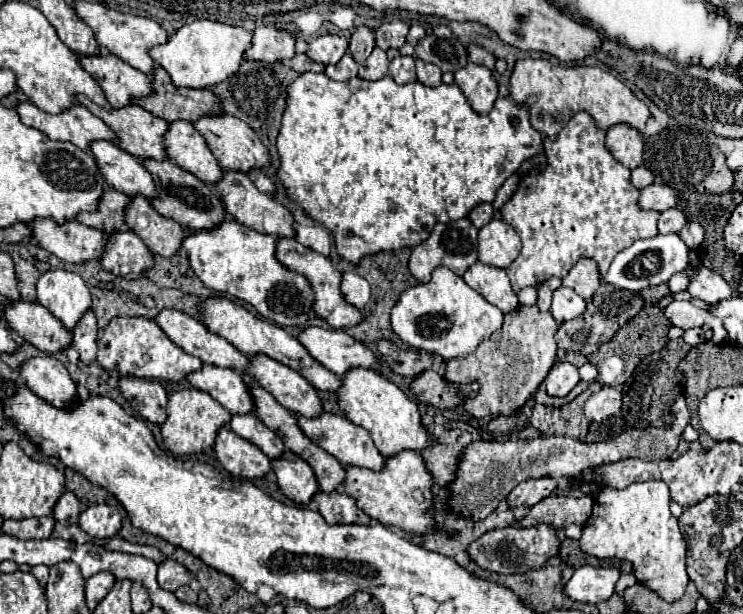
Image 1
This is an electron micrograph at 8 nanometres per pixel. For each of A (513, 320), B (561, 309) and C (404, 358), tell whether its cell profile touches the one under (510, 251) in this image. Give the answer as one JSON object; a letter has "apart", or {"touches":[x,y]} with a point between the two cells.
{"A":"apart","B":"apart","C":"apart"}

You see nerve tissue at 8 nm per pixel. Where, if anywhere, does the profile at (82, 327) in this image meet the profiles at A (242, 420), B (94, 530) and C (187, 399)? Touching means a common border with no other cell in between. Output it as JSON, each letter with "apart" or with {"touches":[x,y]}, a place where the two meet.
{"A":"apart","B":"apart","C":"apart"}

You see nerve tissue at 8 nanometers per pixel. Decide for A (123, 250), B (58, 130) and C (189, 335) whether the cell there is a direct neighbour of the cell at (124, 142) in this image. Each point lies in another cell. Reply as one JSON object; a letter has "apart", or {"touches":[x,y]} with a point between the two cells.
{"A":"apart","B":{"touches":[98,117]},"C":"apart"}

